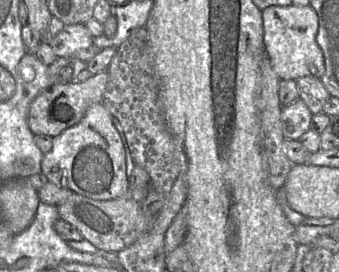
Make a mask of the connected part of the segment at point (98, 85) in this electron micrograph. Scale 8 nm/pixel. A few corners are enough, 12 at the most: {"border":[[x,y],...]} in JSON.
{"border":[[108,72],[41,91],[27,117],[54,138],[102,102]]}

